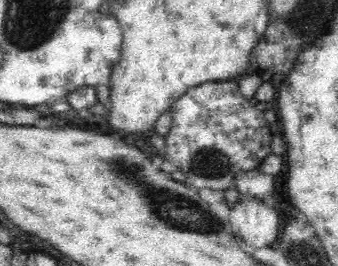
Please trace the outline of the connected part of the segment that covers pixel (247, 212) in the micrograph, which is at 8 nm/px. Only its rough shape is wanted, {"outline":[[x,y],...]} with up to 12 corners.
{"outline":[[264,201],[236,203],[232,232],[256,249],[275,245],[278,213]]}

